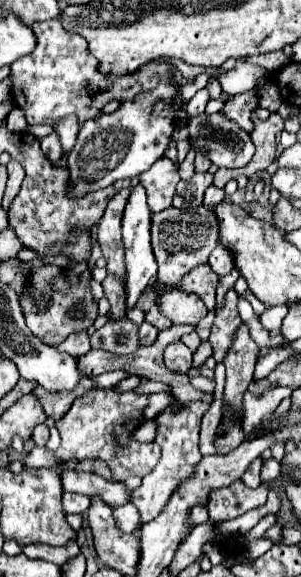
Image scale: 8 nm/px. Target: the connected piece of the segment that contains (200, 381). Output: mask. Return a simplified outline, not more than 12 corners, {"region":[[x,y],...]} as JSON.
{"region":[[201,375],[192,377],[190,383],[196,389],[212,393],[214,380]]}

